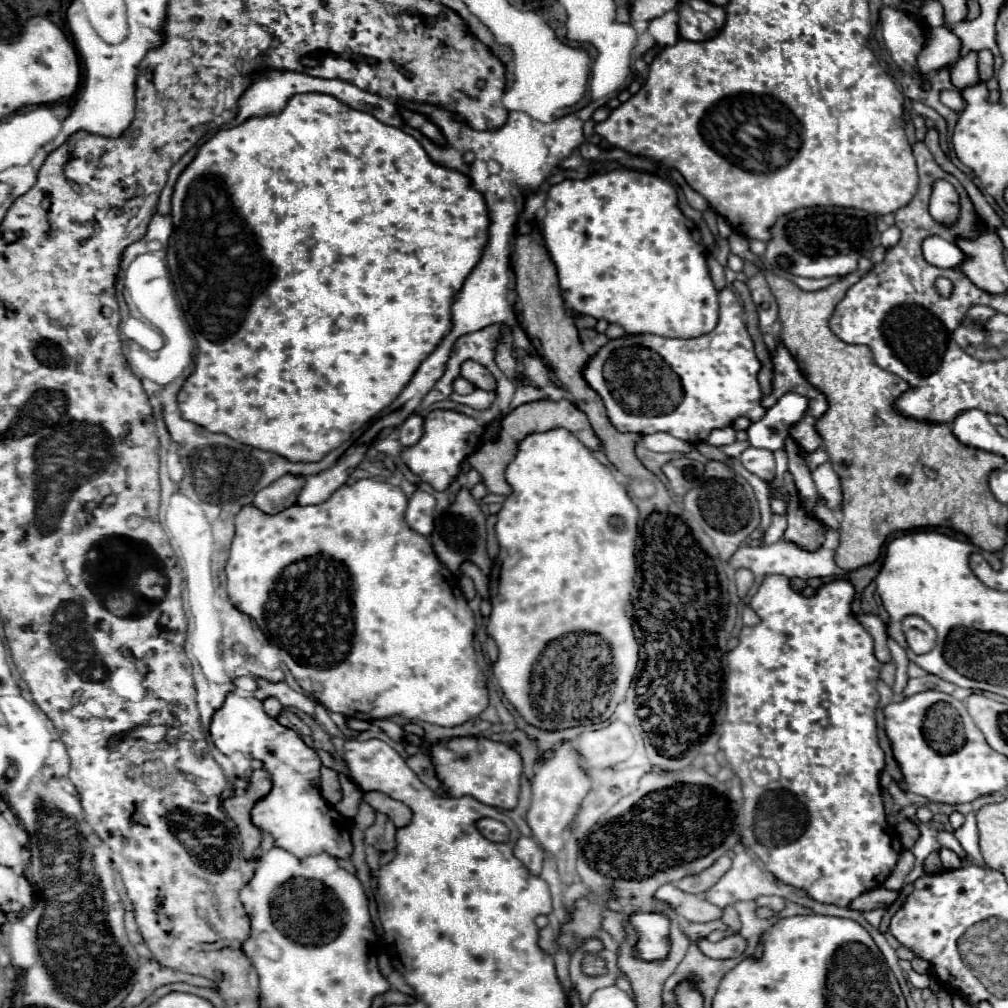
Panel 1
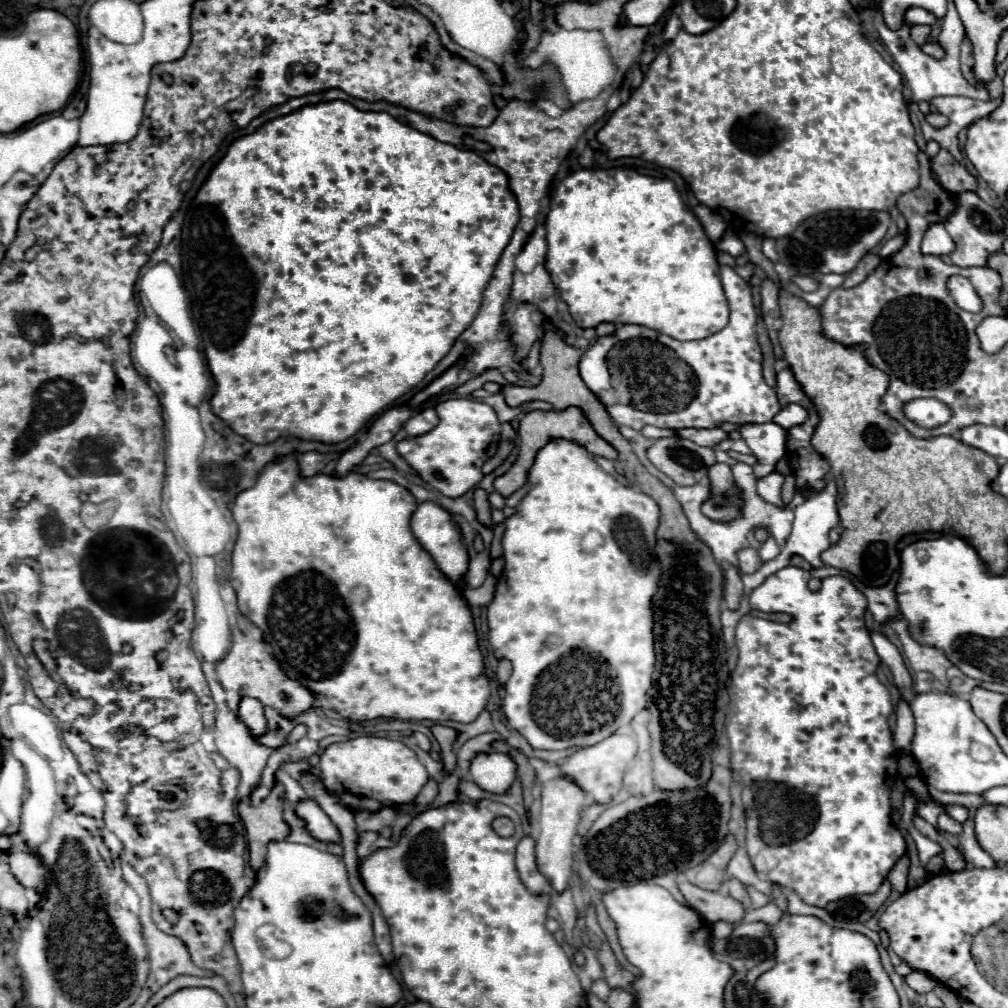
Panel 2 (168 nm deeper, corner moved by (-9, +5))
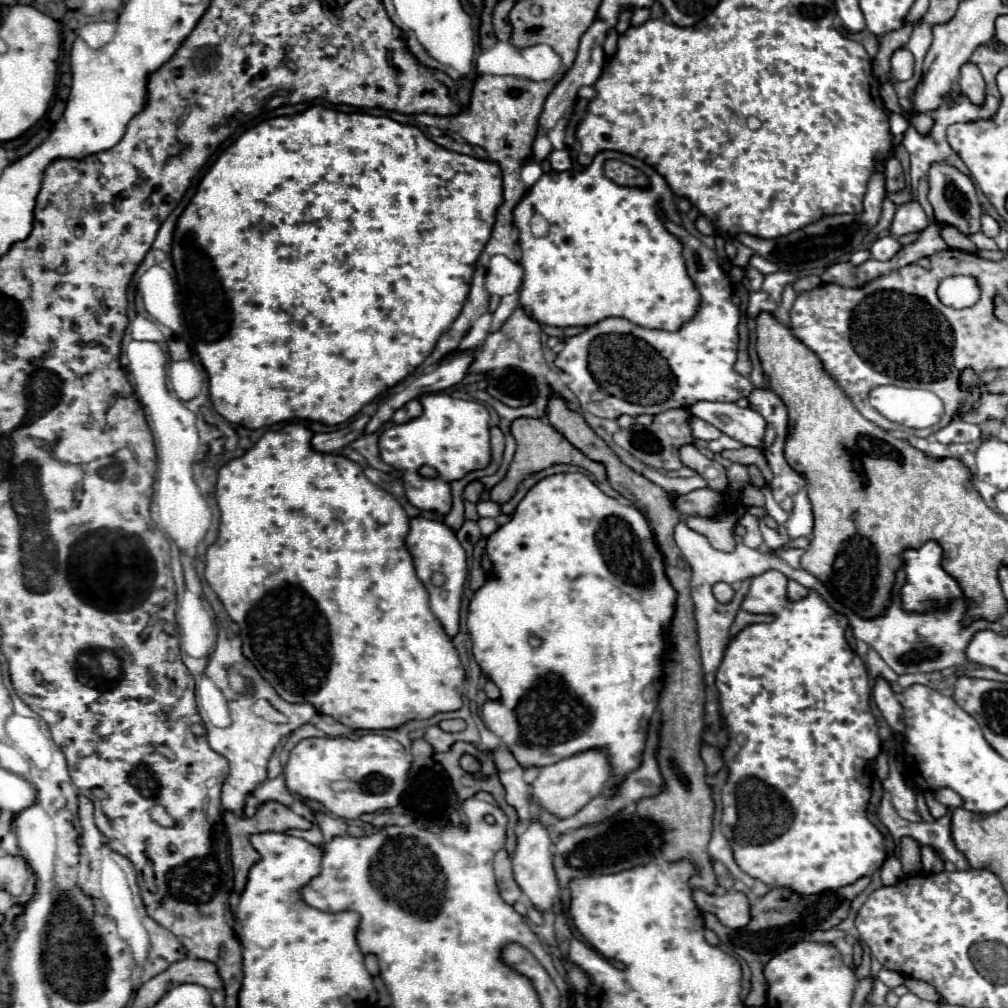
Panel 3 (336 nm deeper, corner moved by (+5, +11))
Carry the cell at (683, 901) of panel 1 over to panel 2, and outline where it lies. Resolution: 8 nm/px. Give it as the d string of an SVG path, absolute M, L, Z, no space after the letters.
M680 883L678 889L682 891L682 895L686 897L686 901L710 923L716 921L740 921L744 915L744 907L728 897L728 895L720 895L720 893L712 893L712 891L704 891L692 883Z

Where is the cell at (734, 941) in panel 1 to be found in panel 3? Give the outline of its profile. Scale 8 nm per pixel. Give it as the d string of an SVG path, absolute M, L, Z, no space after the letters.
M848 885L848 887L834 889L834 891L824 891L818 895L802 897L798 893L792 893L788 887L774 887L762 899L758 899L758 903L752 907L752 921L744 929L738 929L738 931L722 927L722 923L712 913L706 913L704 915L706 927L712 929L720 937L722 947L740 955L752 969L752 989L750 989L748 997L744 999L744 1003L748 1007L764 1005L766 1003L766 979L764 979L762 971L764 971L766 963L774 955L778 955L778 951L786 951L786 947L792 947L800 939L794 935L836 927L842 919L846 919L848 909L850 909L848 905L858 893L860 893L860 887Z

